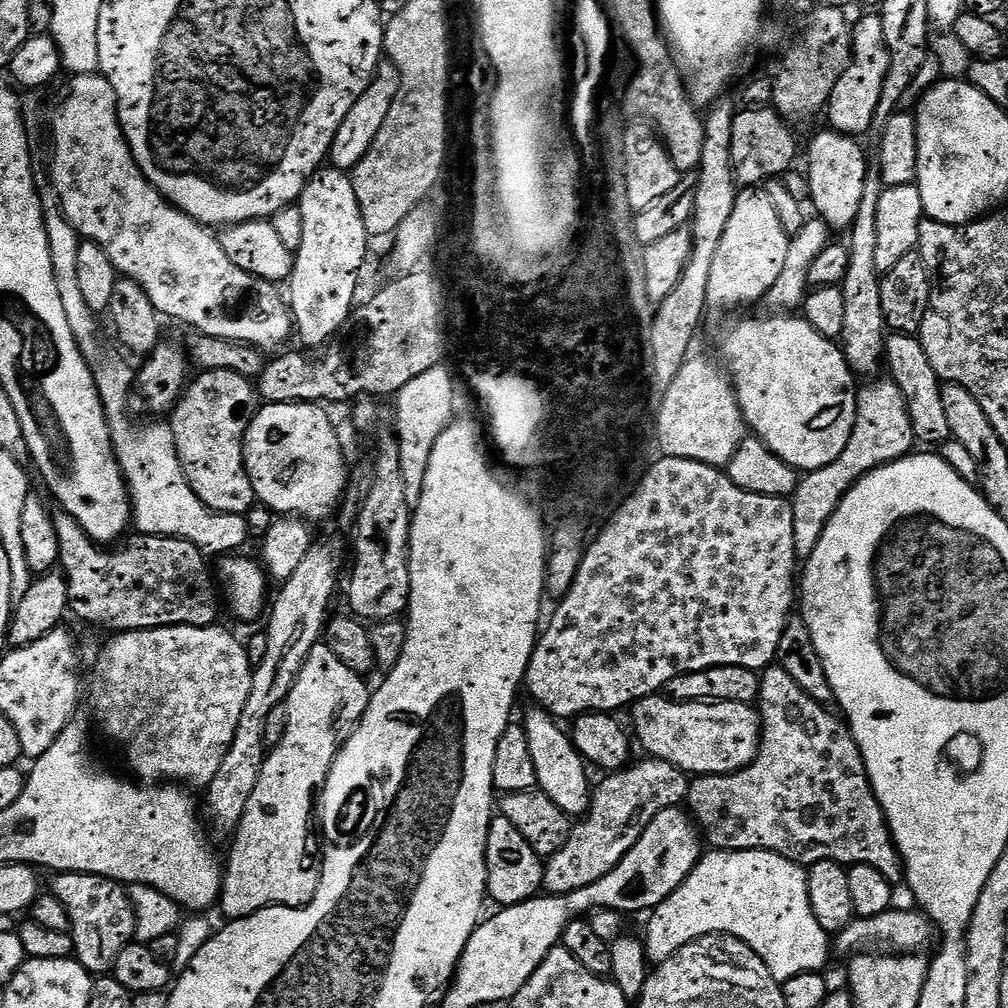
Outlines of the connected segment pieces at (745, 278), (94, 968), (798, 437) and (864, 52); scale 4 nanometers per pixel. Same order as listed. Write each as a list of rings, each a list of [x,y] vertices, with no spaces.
[[[744,186],[737,191],[734,202],[734,214],[730,214],[730,223],[726,225],[726,234],[718,242],[718,251],[710,269],[710,282],[706,285],[707,307],[716,312],[732,312],[735,308],[744,308],[747,304],[760,304],[767,291],[774,286],[785,268],[789,236],[782,230],[782,222],[770,202],[770,194],[764,186]]]
[[[62,872],[51,877],[51,895],[66,906],[70,918],[70,935],[74,959],[90,974],[111,973],[118,954],[133,943],[136,919],[125,885],[89,872]]]
[[[768,315],[765,320],[740,320],[725,334],[727,371],[747,427],[767,448],[774,450],[778,458],[807,474],[834,462],[834,458],[846,450],[846,442],[850,442],[854,430],[858,380],[837,341],[818,334],[818,330],[799,315]]]
[[[868,14],[852,24],[852,61],[846,66],[846,74],[838,78],[838,86],[828,99],[826,117],[833,129],[853,138],[863,137],[863,132],[876,123],[878,98],[882,98],[882,82],[890,70],[890,50],[886,46],[886,30],[882,30],[882,18],[878,14]]]

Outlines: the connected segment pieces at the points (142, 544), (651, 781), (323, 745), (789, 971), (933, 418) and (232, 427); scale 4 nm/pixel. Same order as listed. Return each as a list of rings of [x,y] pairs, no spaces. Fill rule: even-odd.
[[[55,511],[52,521],[58,534],[59,567],[67,582],[68,607],[73,617],[76,615],[96,626],[108,626],[114,632],[169,628],[174,625],[207,628],[217,621],[215,618],[220,602],[210,566],[208,568],[206,564],[207,557],[189,540],[136,532],[114,550],[103,548],[91,540],[68,512]]]
[[[644,758],[641,764],[635,764],[622,768],[619,772],[605,775],[603,777],[605,780],[600,785],[595,785],[587,813],[573,827],[566,846],[562,846],[562,850],[558,850],[558,854],[547,857],[542,885],[543,891],[547,895],[565,896],[568,892],[578,890],[582,886],[590,886],[601,880],[606,874],[610,874],[610,870],[614,870],[614,866],[618,866],[618,862],[622,862],[622,858],[626,854],[630,854],[634,842],[638,842],[638,838],[642,838],[646,826],[650,826],[650,822],[654,822],[656,814],[662,814],[662,810],[683,805],[687,801],[689,773],[665,760]]]
[[[327,642],[315,644],[306,662],[302,662],[302,670],[286,701],[290,714],[290,722],[286,722],[286,738],[282,738],[282,742],[265,755],[264,765],[258,774],[258,786],[254,786],[254,794],[250,794],[250,802],[246,802],[240,826],[234,833],[236,841],[223,865],[218,908],[225,912],[228,920],[241,920],[267,908],[305,908],[314,898],[320,877],[315,871],[304,869],[304,859],[308,856],[308,827],[312,824],[312,803],[315,800],[317,803],[318,793],[328,781],[341,746],[366,714],[370,688],[364,683],[365,677],[343,664]]]
[[[705,851],[696,868],[670,898],[666,898],[647,917],[648,929],[642,933],[644,948],[653,965],[666,962],[682,946],[704,936],[732,936],[750,946],[781,984],[804,972],[820,972],[832,956],[830,934],[822,929],[810,907],[807,869],[785,856],[770,851]]]
[[[892,334],[884,345],[886,368],[890,378],[895,381],[898,390],[902,390],[902,398],[906,398],[906,406],[910,410],[910,422],[914,426],[914,434],[922,445],[939,446],[952,435],[950,422],[946,422],[946,410],[942,406],[940,389],[942,382],[934,374],[934,366],[930,366],[930,358],[926,358],[926,350],[922,350],[919,339],[912,334]]]
[[[205,372],[193,379],[184,389],[184,395],[176,403],[170,413],[170,423],[174,442],[176,443],[176,456],[180,460],[180,469],[184,472],[192,495],[203,507],[211,512],[225,512],[231,516],[244,516],[250,511],[252,505],[257,503],[256,495],[248,472],[244,469],[244,435],[248,432],[250,422],[258,411],[258,392],[245,376],[238,373]]]

